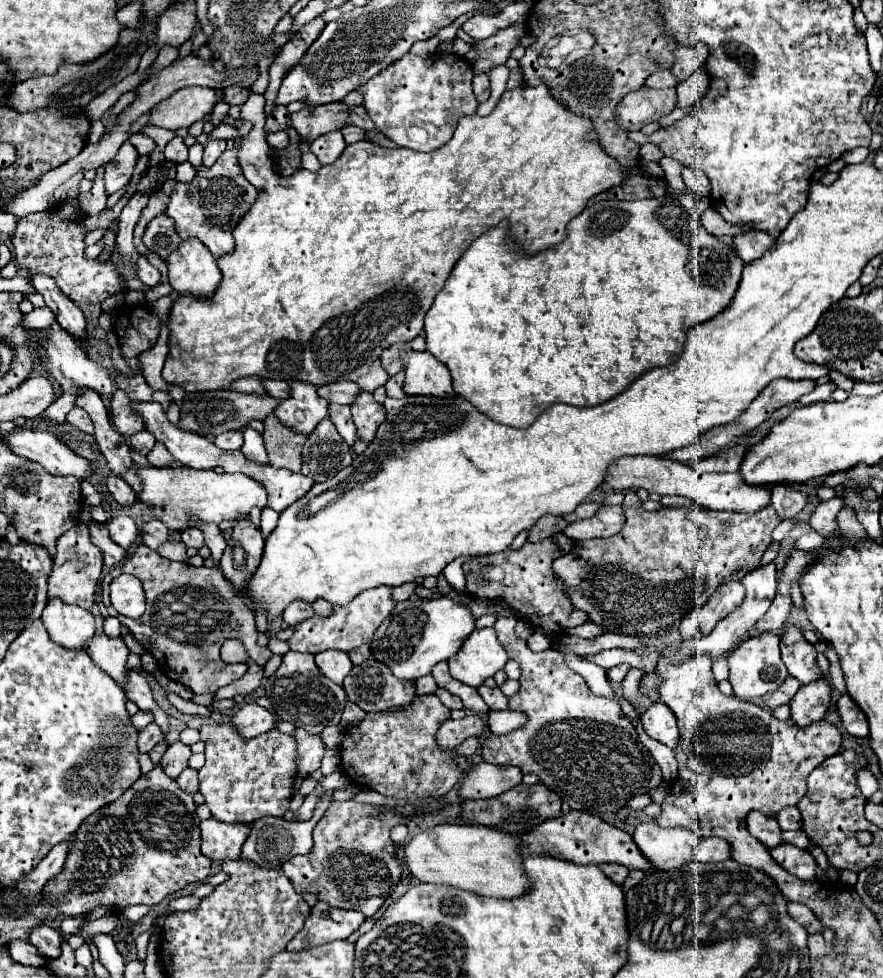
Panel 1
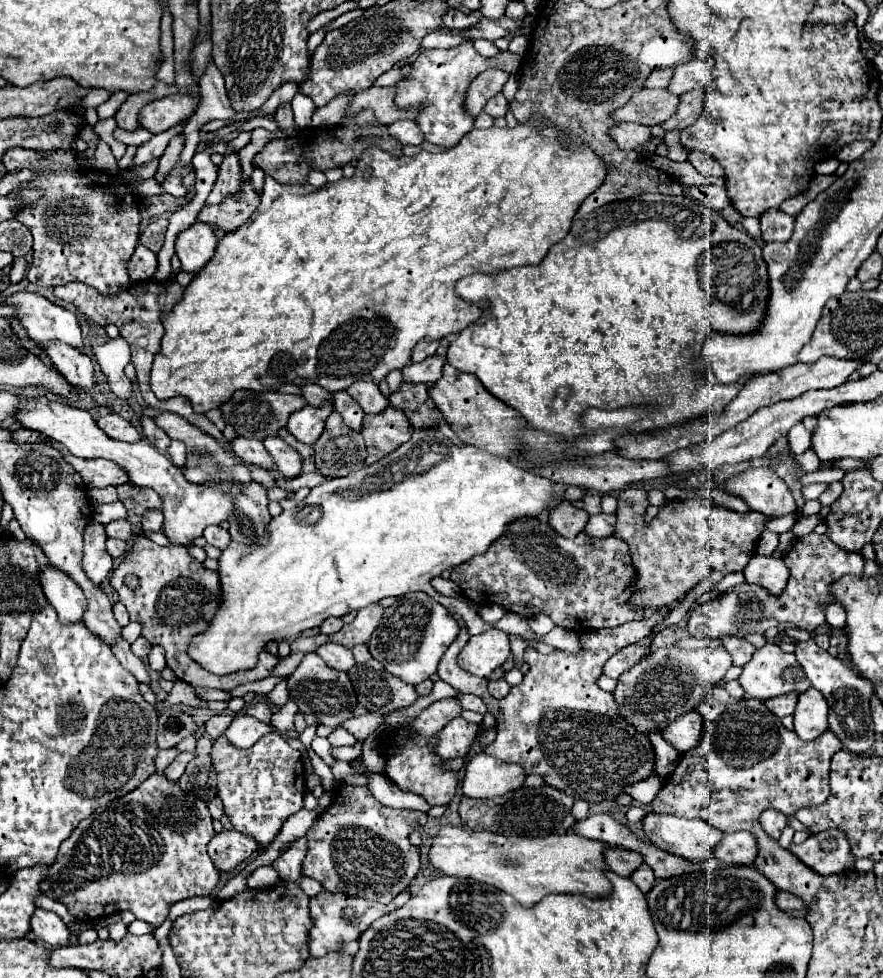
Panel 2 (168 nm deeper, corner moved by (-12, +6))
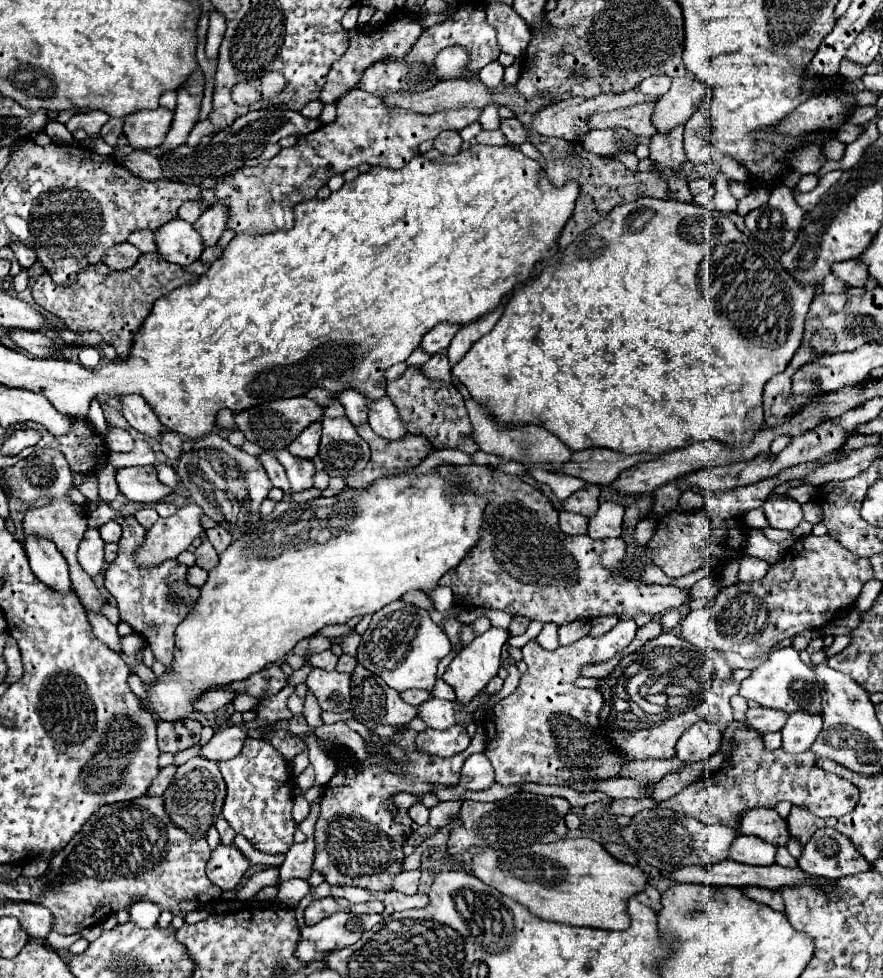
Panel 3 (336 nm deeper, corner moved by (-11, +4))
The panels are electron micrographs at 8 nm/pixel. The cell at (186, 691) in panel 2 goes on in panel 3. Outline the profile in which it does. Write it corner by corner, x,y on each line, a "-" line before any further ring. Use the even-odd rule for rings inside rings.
231,688
211,690
211,692
205,692
205,696
201,696
201,698
197,700
195,708
197,708
199,712
215,712
215,710
219,710
219,708
231,704
235,696
237,696
237,694
235,694
235,690
231,690

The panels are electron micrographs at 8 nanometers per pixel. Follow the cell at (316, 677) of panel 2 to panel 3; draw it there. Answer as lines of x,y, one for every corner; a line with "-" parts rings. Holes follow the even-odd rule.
315,668
307,678
307,688
317,696
319,704
327,712
347,712
351,706
351,690
349,690
351,674
341,672
325,672

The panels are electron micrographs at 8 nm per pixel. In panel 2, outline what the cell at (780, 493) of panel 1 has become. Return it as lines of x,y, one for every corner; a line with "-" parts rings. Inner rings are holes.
788,514
788,516
778,516
778,518
772,518
770,522
768,522
768,530
772,530
772,532
778,532
778,534
782,534
782,532
790,532
792,530
792,526
794,526
794,522
796,522
796,518
798,518
798,514

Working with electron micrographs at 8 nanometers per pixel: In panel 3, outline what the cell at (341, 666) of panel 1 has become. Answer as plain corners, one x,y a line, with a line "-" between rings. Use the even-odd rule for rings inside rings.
325,650
325,652
319,652
319,654
311,654
307,658
307,662
315,668
323,668
323,670
335,670
335,664
337,664
337,656
331,652
331,650

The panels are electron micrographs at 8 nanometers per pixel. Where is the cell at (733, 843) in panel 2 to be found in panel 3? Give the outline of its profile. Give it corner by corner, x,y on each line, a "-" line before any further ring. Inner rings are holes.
739,836
729,850
729,858
753,866
771,866
775,864
775,852
775,844
765,844
763,840
757,840
753,836

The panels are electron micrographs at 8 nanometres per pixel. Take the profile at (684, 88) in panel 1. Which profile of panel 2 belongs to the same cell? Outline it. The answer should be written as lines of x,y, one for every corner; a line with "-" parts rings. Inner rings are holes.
702,88
700,90
690,90
690,92
682,94
680,98
682,98
682,102
680,102
676,114
670,120
662,122
664,130
672,130
672,128
682,130
682,128
694,124
696,118
702,114
702,108
704,108
704,90

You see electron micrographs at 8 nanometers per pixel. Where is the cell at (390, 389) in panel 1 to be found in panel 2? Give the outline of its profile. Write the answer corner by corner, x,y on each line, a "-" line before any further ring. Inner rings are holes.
430,356
420,364
408,364
402,368
402,382
406,384
432,384
442,376
446,358

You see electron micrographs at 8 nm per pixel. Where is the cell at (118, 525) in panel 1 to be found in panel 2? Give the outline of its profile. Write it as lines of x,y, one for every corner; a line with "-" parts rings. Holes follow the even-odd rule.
114,520
114,522
106,524
106,534
128,542
132,538
132,522
130,520

